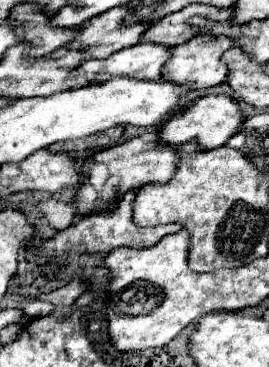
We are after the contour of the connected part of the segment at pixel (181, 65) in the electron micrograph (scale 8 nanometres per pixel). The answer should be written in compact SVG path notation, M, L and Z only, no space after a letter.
M195 35L193 39L189 39L187 43L175 45L171 49L171 59L167 61L167 65L163 65L163 73L161 79L169 81L169 83L177 83L183 85L187 89L207 89L207 87L215 87L225 83L227 79L227 65L223 65L221 55L233 47L233 41L227 37L211 37L211 35Z

